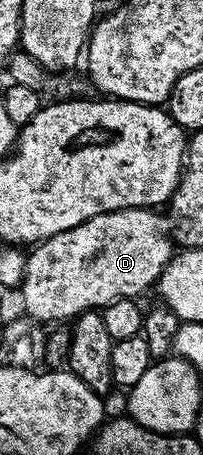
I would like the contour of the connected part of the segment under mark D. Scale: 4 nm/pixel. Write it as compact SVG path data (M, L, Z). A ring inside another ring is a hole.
M121 208L115 212L105 212L96 218L88 218L80 226L72 226L72 230L64 230L41 241L27 255L26 268L22 271L20 293L22 292L22 308L27 312L25 315L31 321L70 322L81 312L101 310L114 300L138 298L145 288L153 289L158 275L176 251L171 233L168 228L166 232L166 224L158 214L149 208Z

